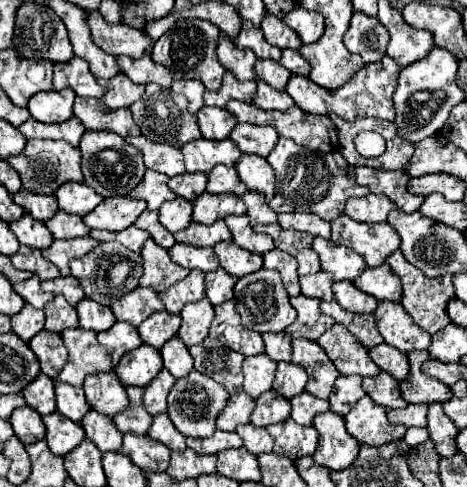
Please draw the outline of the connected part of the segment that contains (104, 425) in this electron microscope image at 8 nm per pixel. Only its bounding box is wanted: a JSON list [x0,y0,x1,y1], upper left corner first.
[81,411,123,453]

